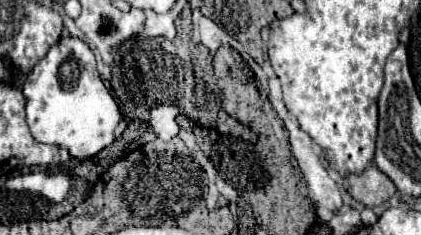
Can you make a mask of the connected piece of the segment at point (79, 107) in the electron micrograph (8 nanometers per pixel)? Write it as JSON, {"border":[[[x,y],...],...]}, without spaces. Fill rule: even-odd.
{"border":[[[79,38],[59,40],[45,58],[41,58],[23,86],[25,114],[31,136],[37,142],[69,150],[73,158],[87,160],[113,144],[113,130],[121,122],[121,110],[105,88],[89,46]]]}

